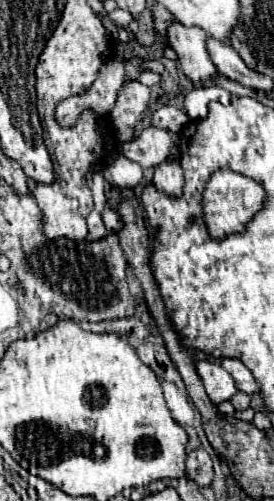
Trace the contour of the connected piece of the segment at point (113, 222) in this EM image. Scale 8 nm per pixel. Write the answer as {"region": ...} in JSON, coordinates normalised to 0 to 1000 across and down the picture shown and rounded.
{"region":[[[380,415],[372,435],[380,435],[380,447],[387,447],[387,451],[401,451],[416,463],[445,459],[445,451],[453,451],[453,443],[445,443],[438,427],[431,427],[416,415]]]}

